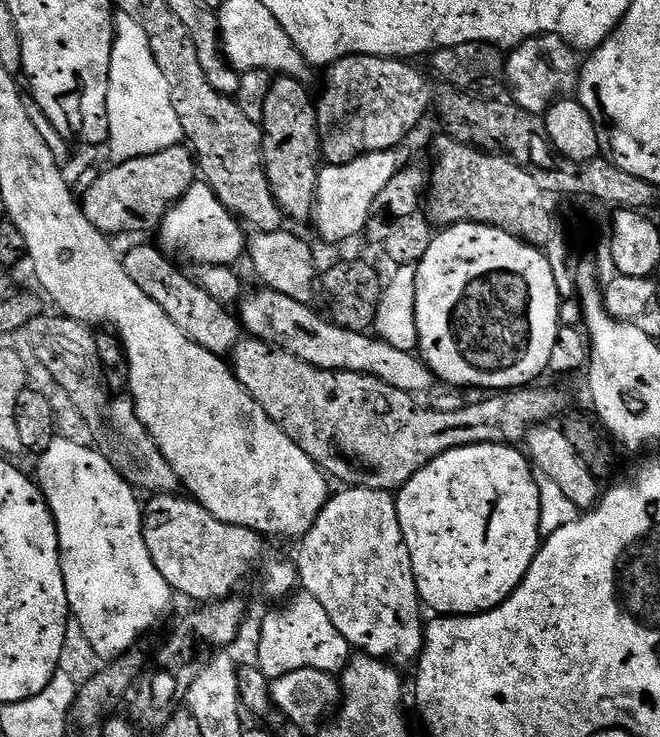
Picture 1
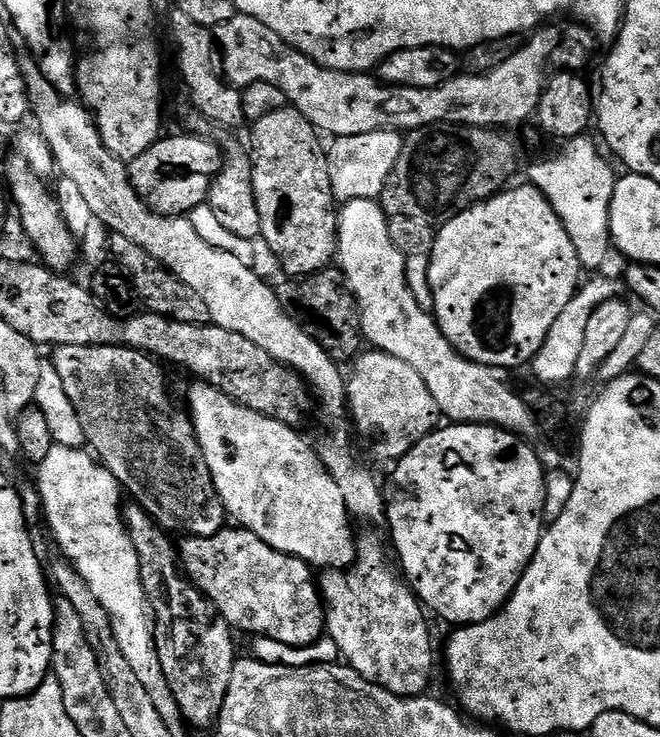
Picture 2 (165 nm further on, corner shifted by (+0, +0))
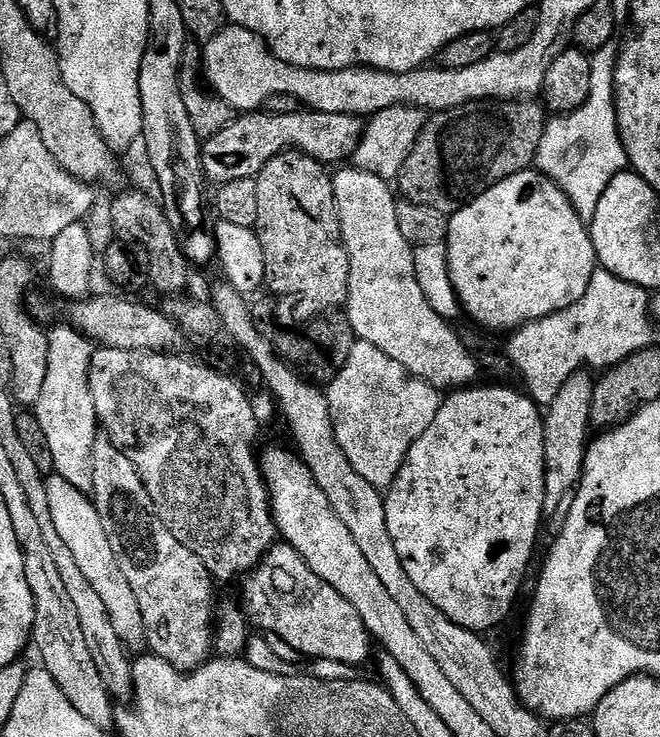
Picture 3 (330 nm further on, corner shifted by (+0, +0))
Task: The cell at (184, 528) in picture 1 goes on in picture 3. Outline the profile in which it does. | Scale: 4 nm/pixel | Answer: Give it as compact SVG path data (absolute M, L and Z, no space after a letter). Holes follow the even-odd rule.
M277 542L268 549L260 564L243 577L244 604L242 611L249 625L268 636L282 638L301 657L312 660L333 660L359 666L372 647L358 610L334 590L290 545Z

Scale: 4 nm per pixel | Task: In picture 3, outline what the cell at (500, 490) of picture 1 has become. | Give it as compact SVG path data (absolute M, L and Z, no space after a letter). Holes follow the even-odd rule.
M469 386L459 390L452 390L443 397L440 409L434 414L434 422L430 422L430 426L426 430L426 434L422 434L414 442L414 446L410 446L408 456L404 459L402 470L398 470L398 474L394 478L394 482L386 489L384 496L384 509L386 510L386 530L390 530L390 538L394 538L394 550L398 550L398 558L402 558L402 566L406 566L406 574L410 574L410 582L414 582L414 586L418 586L418 590L422 590L425 598L442 614L446 614L446 618L450 618L450 622L454 622L458 626L462 626L471 632L488 634L495 624L500 624L508 616L508 611L512 608L512 603L516 600L516 595L520 592L520 587L524 584L524 575L528 572L528 563L532 560L532 547L536 544L536 535L540 532L540 516L542 517L542 509L544 506L544 463L546 462L546 442L544 441L544 418L541 409L534 403L532 397L523 391L515 392L512 388L504 388L508 386L496 386L500 388L480 388L481 386Z

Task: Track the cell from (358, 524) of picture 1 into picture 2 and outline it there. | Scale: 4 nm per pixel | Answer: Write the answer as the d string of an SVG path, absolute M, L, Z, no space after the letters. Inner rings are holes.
M360 536L356 541L356 562L347 570L328 570L323 573L324 577L319 577L318 587L320 598L324 601L324 623L327 635L338 646L341 657L346 661L348 667L353 668L362 678L366 678L372 684L382 686L399 696L423 696L429 691L428 683L432 680L432 632L428 629L429 617L426 609L421 604L415 592L408 587L408 581L404 579L399 571L391 572L387 568L388 556L384 553L384 548L380 545L380 540L376 536Z

